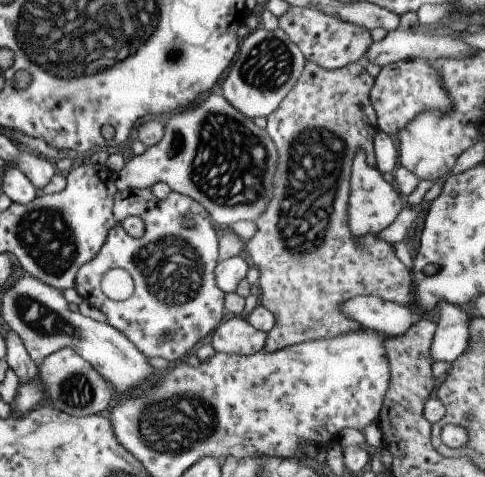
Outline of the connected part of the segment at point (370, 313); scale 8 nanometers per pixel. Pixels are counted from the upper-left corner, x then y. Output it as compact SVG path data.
M373 295L352 298L343 303L341 311L344 315L357 321L362 327L389 337L405 335L419 319L410 306L400 305L393 301L384 301Z

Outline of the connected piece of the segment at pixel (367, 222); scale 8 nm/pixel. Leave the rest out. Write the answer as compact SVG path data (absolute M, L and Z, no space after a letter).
M361 151L356 154L351 167L348 205L347 222L351 232L358 236L367 233L382 233L397 220L404 208L398 192L388 182L384 181L383 174L375 166L366 163L365 155Z

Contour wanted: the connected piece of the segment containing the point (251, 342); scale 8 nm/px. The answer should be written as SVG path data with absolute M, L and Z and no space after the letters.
M228 316L212 336L212 347L217 352L256 355L264 351L267 334L252 327L244 317Z

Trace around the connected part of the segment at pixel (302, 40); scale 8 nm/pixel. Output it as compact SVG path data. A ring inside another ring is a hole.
M292 7L281 16L279 28L300 48L307 61L334 71L347 65L363 62L368 48L373 44L374 33L365 27L345 22L336 15L307 7Z

